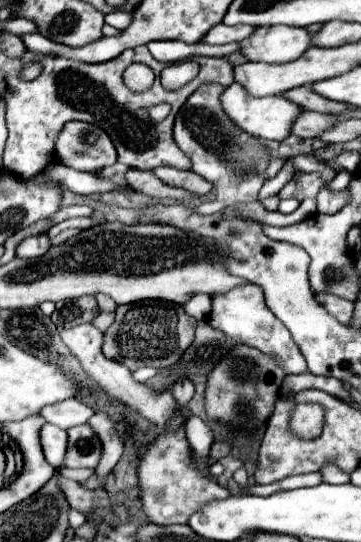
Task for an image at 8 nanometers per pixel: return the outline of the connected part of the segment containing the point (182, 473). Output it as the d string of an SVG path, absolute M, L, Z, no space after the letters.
M179 426L177 430L165 430L155 442L151 442L139 460L137 478L141 510L153 524L187 524L191 512L199 510L203 502L229 496L229 490L213 482L213 478L201 474L195 466L191 446L185 438L185 426Z

